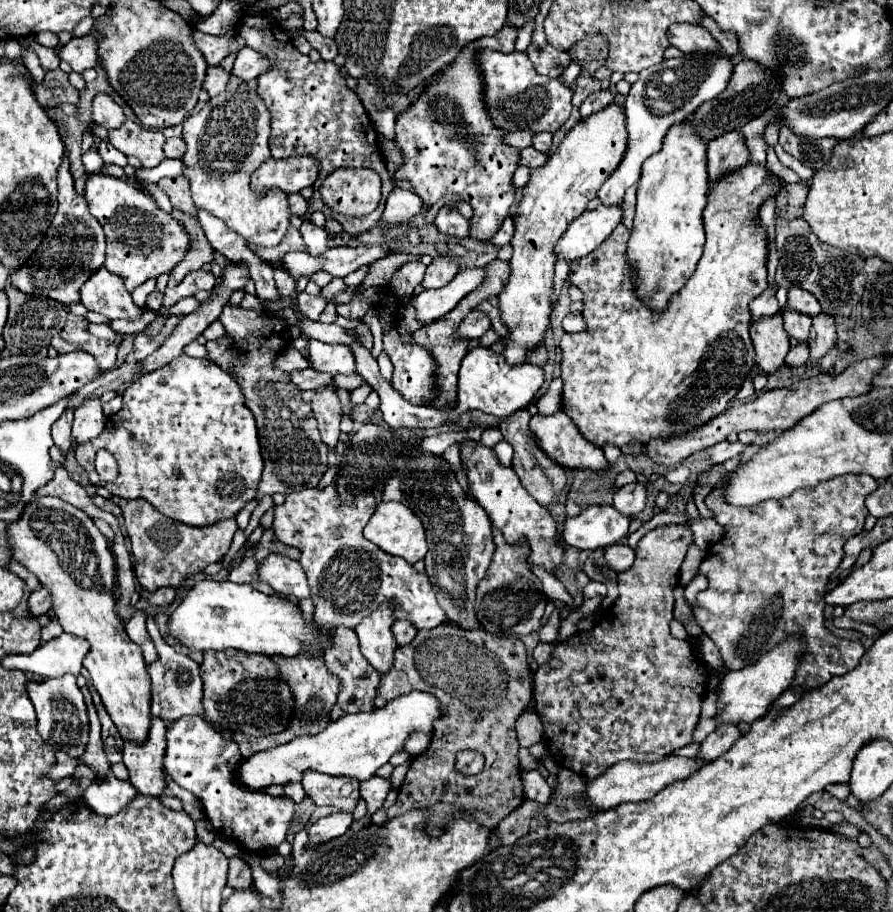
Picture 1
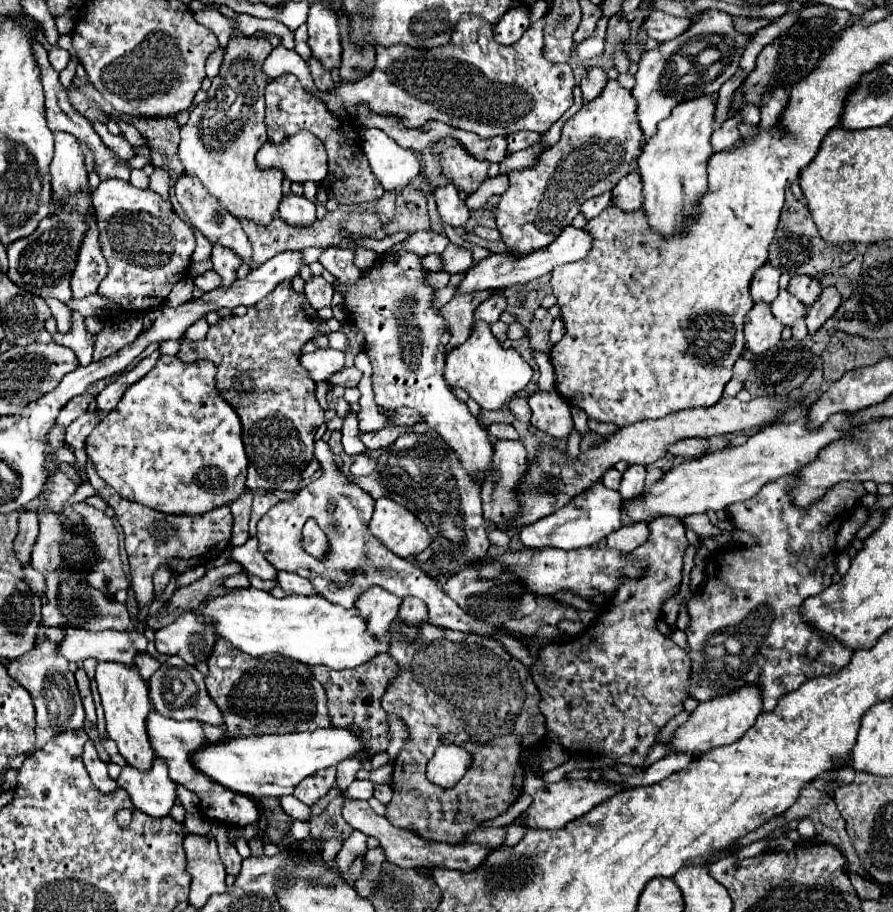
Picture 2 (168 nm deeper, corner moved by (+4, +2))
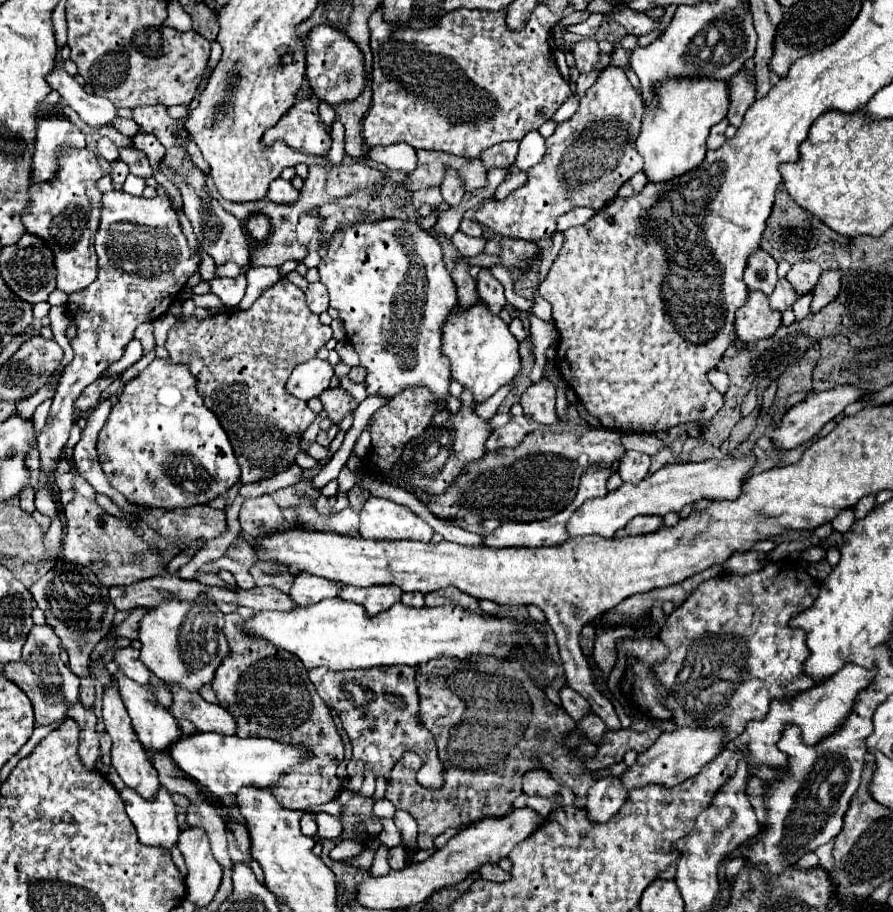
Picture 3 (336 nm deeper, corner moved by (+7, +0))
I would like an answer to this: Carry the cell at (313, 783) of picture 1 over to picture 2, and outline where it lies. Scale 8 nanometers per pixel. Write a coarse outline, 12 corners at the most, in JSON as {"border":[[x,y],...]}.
{"border":[[344,798],[342,818],[374,836],[400,868],[476,868],[488,848],[428,842],[392,826],[366,800]]}

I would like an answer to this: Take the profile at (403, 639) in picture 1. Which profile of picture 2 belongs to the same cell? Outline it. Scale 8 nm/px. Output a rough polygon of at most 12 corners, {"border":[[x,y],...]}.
{"border":[[402,600],[398,618],[418,626],[428,616],[422,600]]}

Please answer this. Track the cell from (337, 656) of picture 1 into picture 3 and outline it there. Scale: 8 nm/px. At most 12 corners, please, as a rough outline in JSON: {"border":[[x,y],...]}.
{"border":[[413,666],[315,668],[351,740],[349,774],[389,782],[403,752],[443,784]]}

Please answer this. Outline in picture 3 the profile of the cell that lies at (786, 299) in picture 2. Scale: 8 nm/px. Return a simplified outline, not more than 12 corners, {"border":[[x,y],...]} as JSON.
{"border":[[779,278],[773,294],[769,296],[775,310],[789,308],[797,300],[785,278]]}

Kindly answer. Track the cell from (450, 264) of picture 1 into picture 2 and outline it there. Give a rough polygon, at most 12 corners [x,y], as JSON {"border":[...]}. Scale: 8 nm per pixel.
{"border":[[456,244],[440,254],[442,272],[466,272],[472,254]]}

